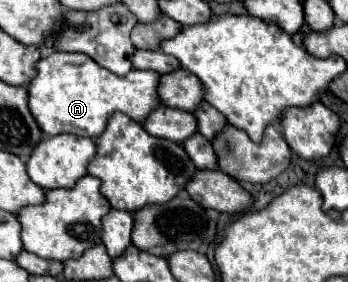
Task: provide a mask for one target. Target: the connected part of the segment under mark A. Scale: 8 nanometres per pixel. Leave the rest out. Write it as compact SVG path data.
M62 51L42 57L34 67L36 75L28 83L28 109L44 135L74 133L96 139L96 135L106 129L106 121L112 113L120 111L140 123L160 103L156 93L160 75L156 71L132 69L126 77L120 77L96 65L96 61L84 53Z

